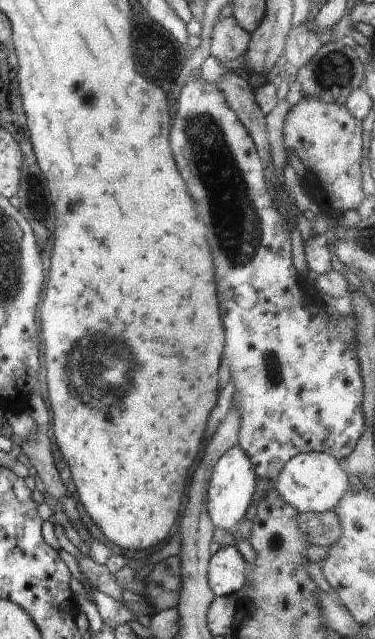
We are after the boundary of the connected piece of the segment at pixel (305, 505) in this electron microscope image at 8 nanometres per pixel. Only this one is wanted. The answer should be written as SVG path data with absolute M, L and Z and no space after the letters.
M325 452L300 453L285 466L282 472L278 474L277 480L273 482L275 482L279 494L298 513L333 511L335 506L338 506L338 503L342 501L343 494L346 494L349 489L347 474L337 464L334 456Z

